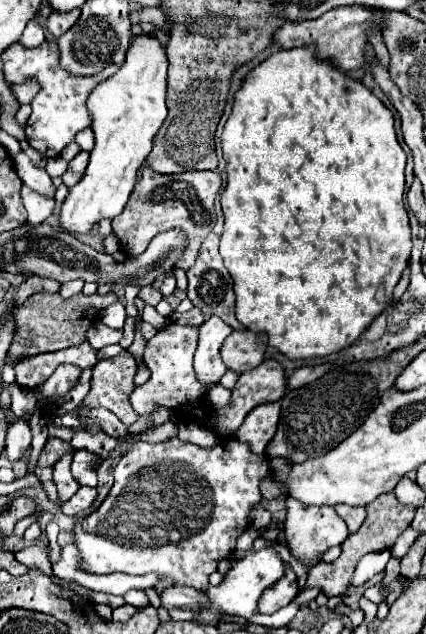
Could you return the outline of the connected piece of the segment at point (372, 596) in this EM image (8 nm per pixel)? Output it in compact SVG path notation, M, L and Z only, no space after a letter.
M377 582L377 584L373 584L373 586L369 586L367 590L365 590L365 598L369 598L371 602L375 602L375 604L379 604L381 600L385 600L387 598L387 594L389 594L389 586L387 584L383 584L383 582Z

